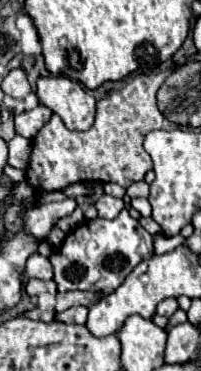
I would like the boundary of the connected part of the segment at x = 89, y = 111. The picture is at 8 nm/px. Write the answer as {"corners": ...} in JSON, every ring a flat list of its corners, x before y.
{"corners":[[65,76,39,78,37,98,43,106,53,110,69,130,85,132,93,126,97,100,83,90,83,86]]}

